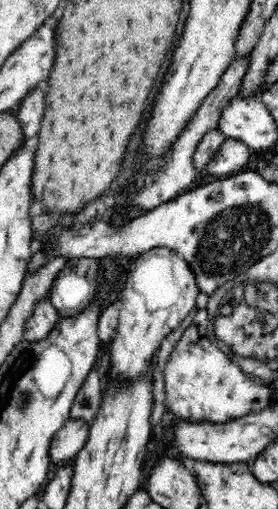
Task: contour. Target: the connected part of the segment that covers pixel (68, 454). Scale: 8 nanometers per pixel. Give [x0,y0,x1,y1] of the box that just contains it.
[49,419,91,464]

